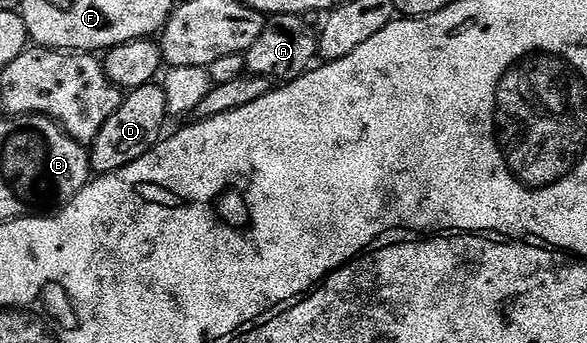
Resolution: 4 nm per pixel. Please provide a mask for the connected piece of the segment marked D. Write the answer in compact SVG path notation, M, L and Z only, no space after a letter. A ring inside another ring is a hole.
M158 84L130 90L120 100L117 111L105 119L105 127L97 135L97 139L89 147L92 170L96 174L112 173L145 155L153 146L158 145L163 124L169 121L166 107L166 91ZM160 132L160 133L159 133Z

